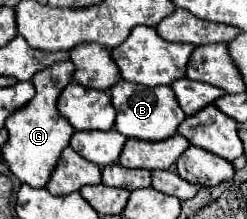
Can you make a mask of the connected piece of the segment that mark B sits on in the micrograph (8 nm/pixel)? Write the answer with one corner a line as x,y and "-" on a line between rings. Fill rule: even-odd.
121,80
113,90
109,90
113,106
117,108
117,120
115,120
115,130
121,132
127,138
137,138
137,140
165,140
177,134
177,126
185,120
185,112
181,110
171,86
137,86

